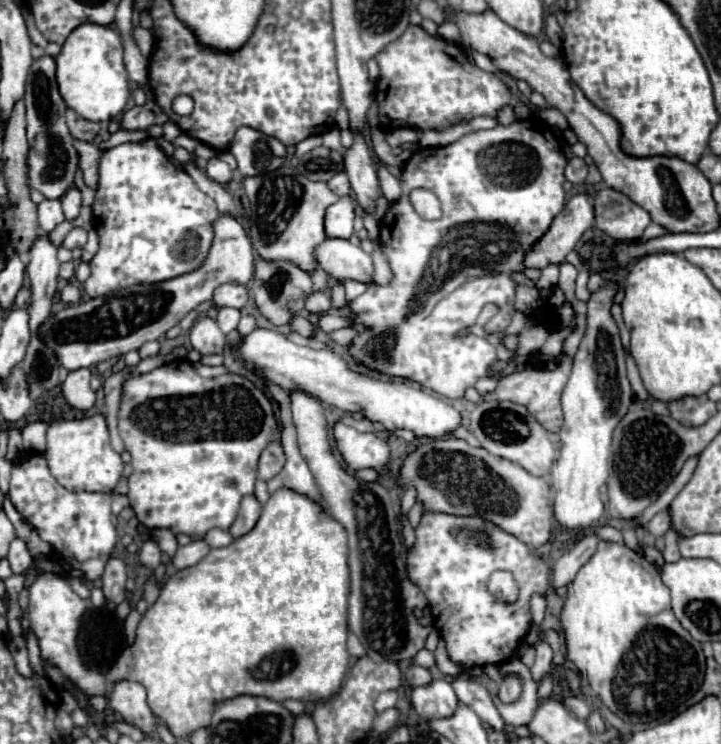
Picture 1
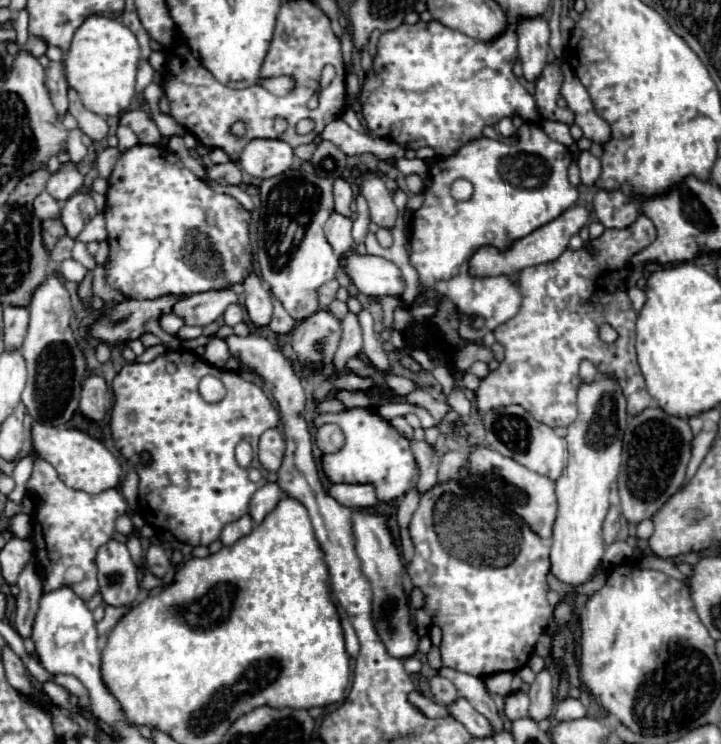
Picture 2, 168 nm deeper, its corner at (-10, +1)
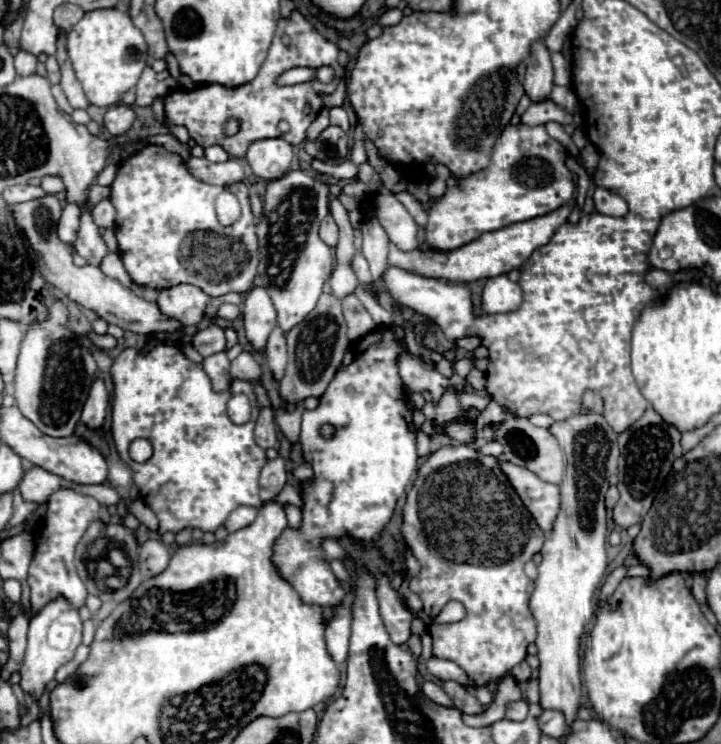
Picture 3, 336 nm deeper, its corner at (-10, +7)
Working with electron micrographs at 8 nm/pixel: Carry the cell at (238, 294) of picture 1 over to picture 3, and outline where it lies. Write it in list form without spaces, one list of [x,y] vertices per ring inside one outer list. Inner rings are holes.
[[[178,284],[158,290],[156,304],[166,316],[180,320],[184,326],[194,326],[204,318],[204,306],[208,300],[210,296],[206,296],[200,288],[192,284]]]

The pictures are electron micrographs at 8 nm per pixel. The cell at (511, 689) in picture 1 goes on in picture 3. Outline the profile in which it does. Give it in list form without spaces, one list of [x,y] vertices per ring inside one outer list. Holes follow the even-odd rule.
[[[518,700],[518,702],[512,702],[508,704],[508,710],[506,710],[506,718],[508,720],[514,720],[514,722],[520,722],[528,716],[528,702],[526,700]]]

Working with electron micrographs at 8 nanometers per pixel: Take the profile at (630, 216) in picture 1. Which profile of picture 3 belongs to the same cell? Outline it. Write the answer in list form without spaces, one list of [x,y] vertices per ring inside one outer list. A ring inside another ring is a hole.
[[[596,188],[594,204],[600,214],[608,214],[608,216],[624,216],[628,212],[628,204],[618,194],[604,188]]]

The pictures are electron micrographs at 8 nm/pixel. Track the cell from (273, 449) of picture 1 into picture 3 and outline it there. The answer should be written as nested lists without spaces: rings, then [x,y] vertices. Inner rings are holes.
[[[260,408],[260,416],[256,420],[256,444],[260,448],[272,448],[276,446],[278,438],[276,438],[276,426],[274,426],[274,414],[270,408]]]

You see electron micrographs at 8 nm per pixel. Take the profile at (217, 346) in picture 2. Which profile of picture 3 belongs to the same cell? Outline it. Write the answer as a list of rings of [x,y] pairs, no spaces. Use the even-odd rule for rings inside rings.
[[[218,352],[218,354],[204,358],[202,368],[210,376],[214,392],[224,392],[224,388],[230,388],[232,374],[230,374],[230,360],[226,352]]]

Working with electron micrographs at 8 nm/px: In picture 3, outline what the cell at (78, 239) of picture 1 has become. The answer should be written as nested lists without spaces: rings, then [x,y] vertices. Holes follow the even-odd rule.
[[[102,200],[100,204],[94,206],[92,216],[94,216],[94,222],[100,228],[112,228],[114,226],[114,220],[116,220],[116,208],[112,206],[110,200]]]

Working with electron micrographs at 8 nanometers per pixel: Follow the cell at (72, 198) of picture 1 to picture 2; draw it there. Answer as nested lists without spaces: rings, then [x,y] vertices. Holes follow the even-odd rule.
[[[74,194],[66,200],[64,208],[62,208],[62,224],[66,226],[66,234],[76,238],[82,228],[86,226],[86,222],[90,218],[96,216],[96,208],[94,208],[94,200],[88,194]]]

